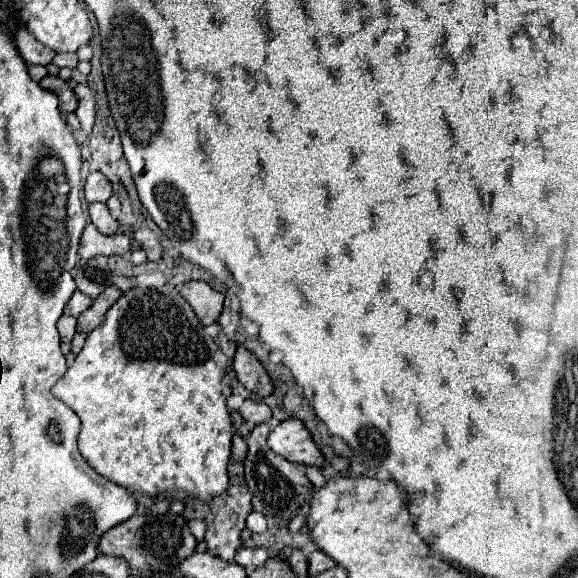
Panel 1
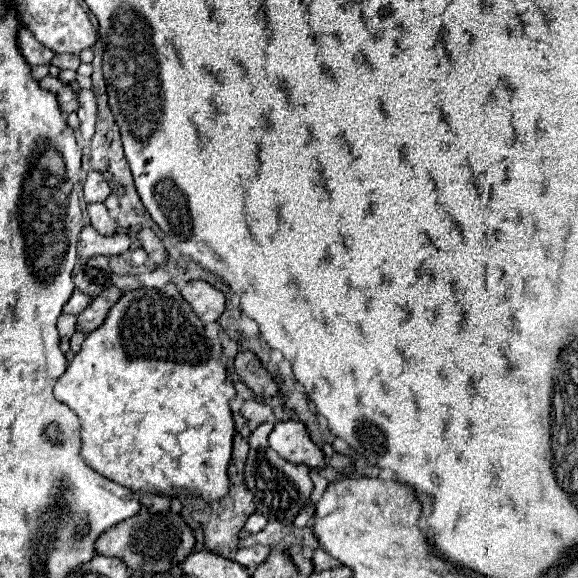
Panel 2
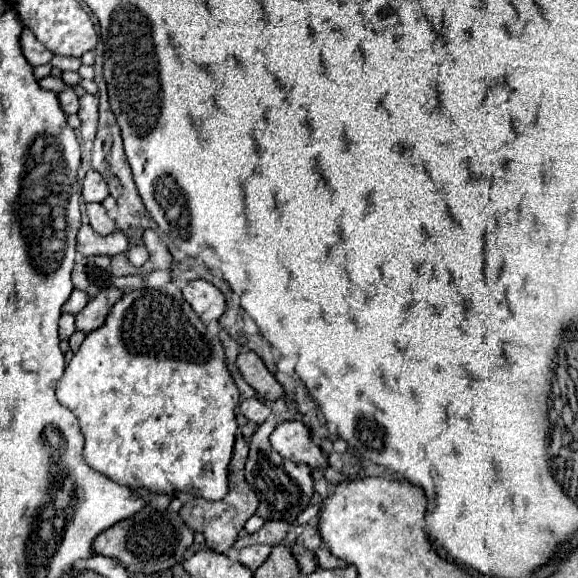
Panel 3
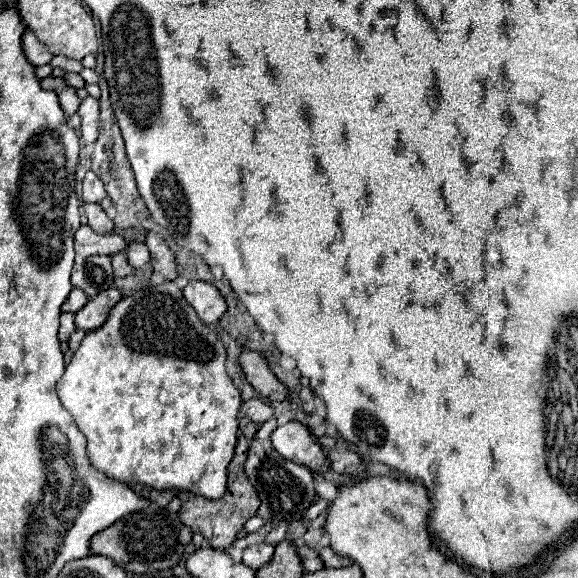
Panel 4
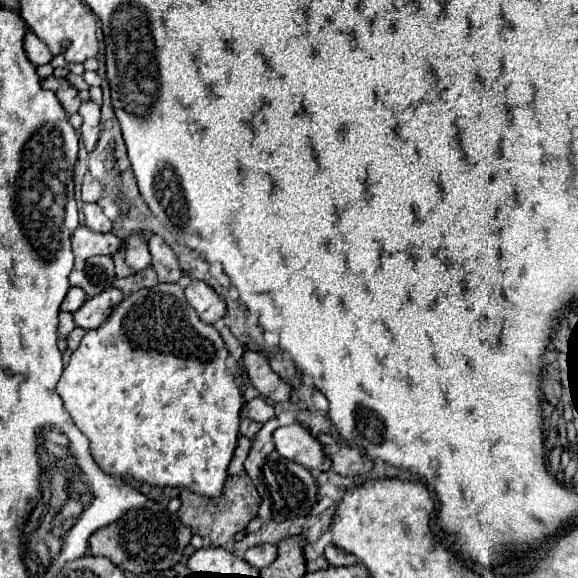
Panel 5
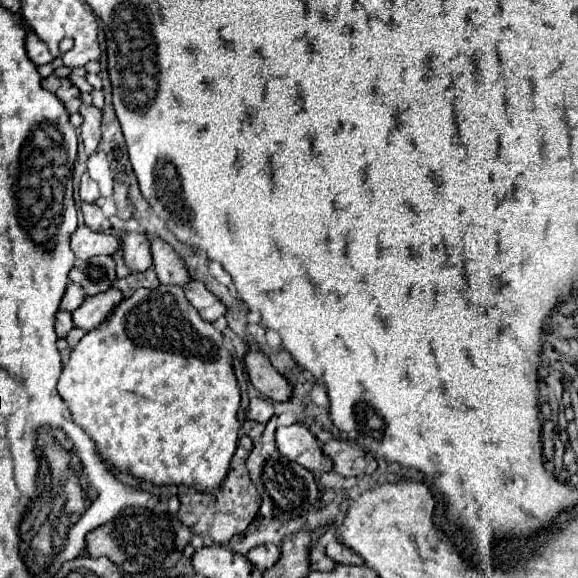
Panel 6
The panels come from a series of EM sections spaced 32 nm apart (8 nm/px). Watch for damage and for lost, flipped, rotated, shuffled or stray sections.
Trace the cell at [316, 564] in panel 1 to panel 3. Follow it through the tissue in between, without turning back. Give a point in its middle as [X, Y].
[326, 560]

